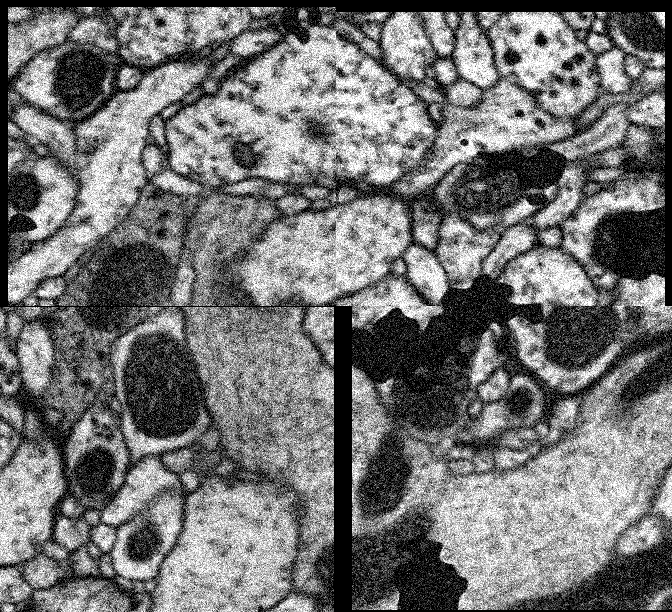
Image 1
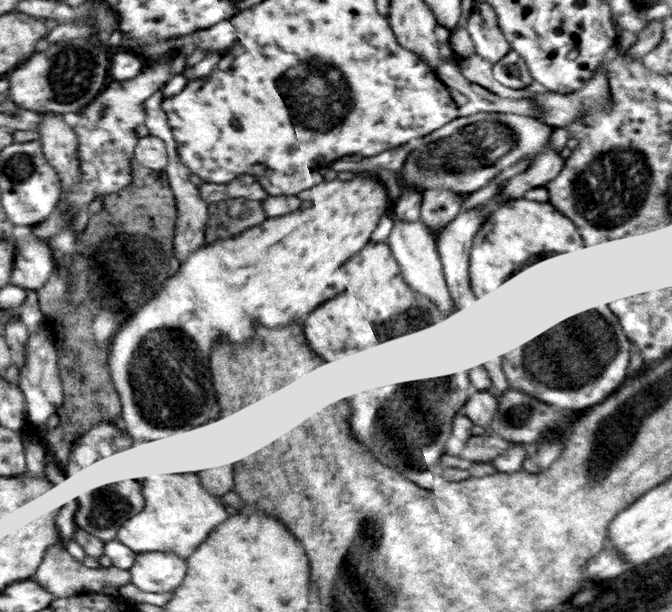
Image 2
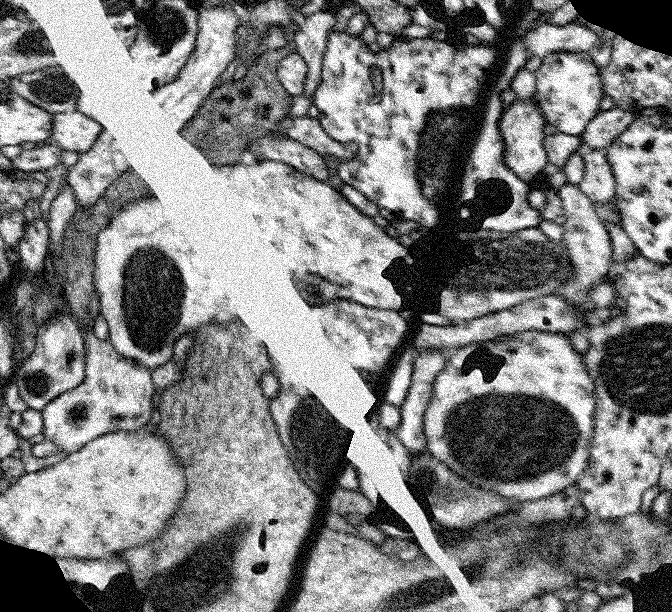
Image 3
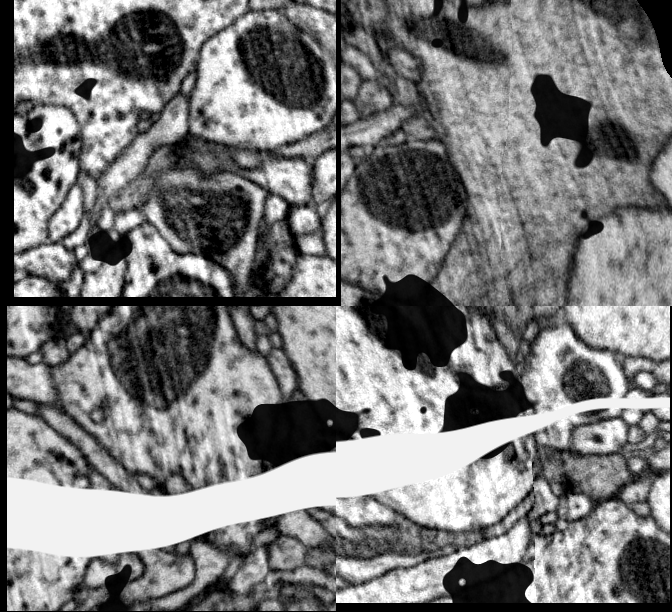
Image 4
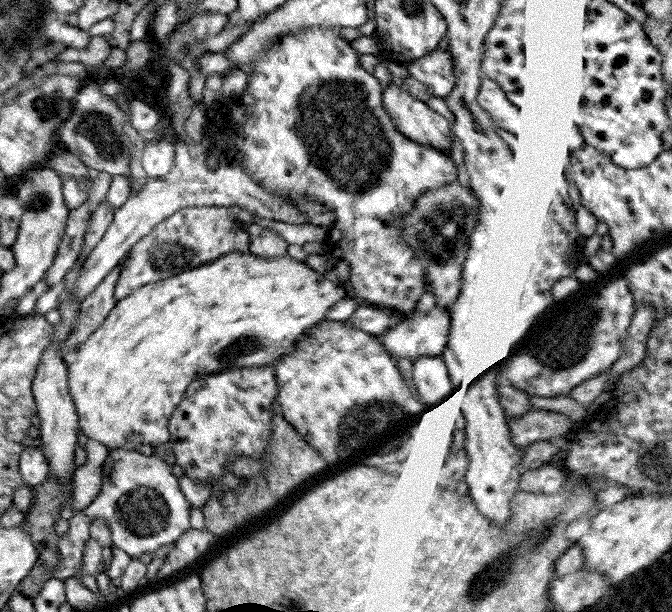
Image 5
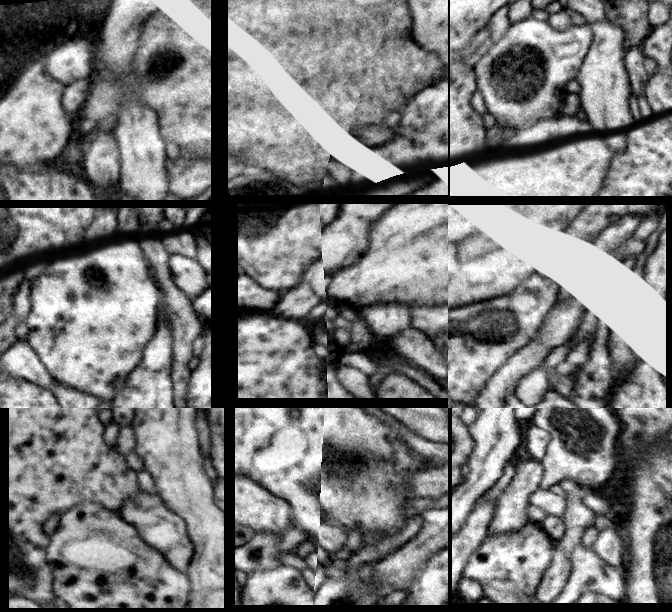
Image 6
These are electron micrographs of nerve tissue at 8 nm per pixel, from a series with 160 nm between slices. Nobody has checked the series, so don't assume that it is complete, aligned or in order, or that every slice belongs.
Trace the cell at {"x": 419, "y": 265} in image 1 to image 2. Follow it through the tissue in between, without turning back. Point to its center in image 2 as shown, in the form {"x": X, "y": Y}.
{"x": 414, "y": 246}

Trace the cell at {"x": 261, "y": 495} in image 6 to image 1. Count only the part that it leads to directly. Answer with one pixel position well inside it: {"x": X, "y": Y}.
{"x": 408, "y": 49}

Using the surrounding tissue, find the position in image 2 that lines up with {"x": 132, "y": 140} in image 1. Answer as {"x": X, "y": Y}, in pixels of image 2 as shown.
{"x": 129, "y": 126}

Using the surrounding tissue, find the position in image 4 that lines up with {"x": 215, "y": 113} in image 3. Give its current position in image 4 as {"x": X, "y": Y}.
{"x": 377, "y": 556}

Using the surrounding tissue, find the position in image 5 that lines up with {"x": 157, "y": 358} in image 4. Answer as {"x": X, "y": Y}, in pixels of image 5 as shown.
{"x": 326, "y": 119}

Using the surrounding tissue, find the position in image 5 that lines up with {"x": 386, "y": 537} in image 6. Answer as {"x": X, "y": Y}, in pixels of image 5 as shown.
{"x": 306, "y": 53}

